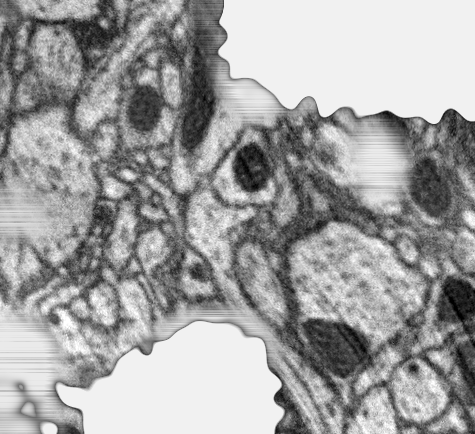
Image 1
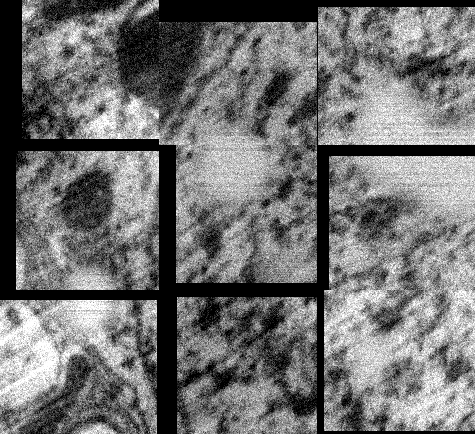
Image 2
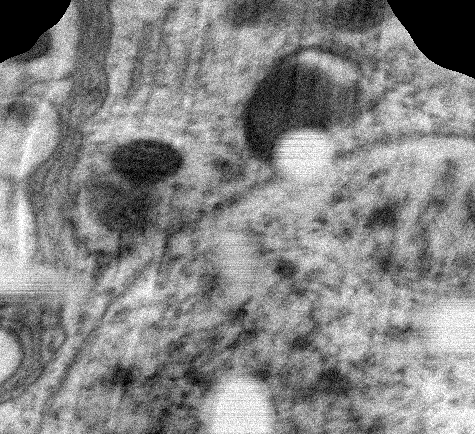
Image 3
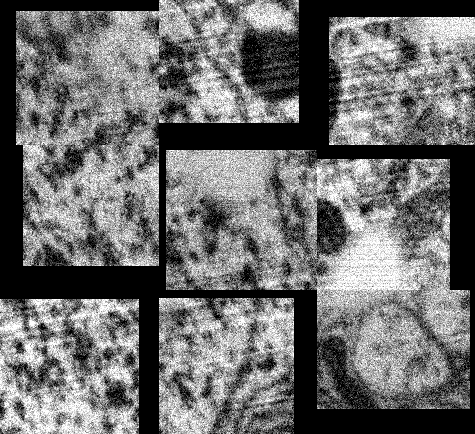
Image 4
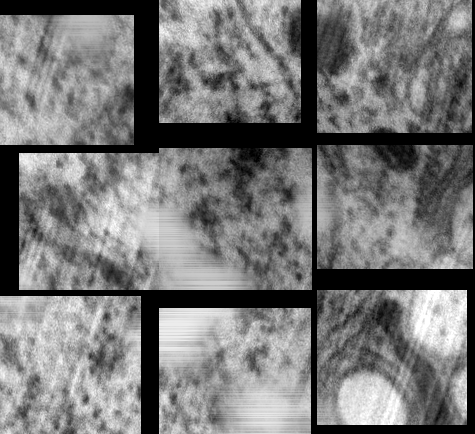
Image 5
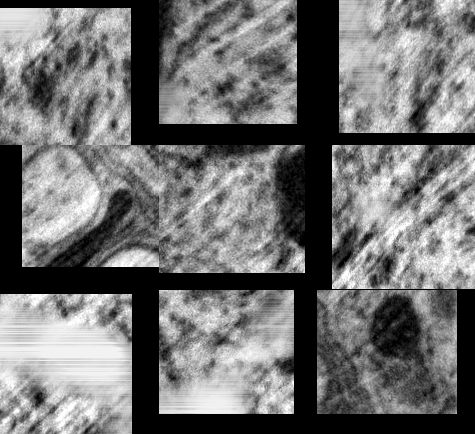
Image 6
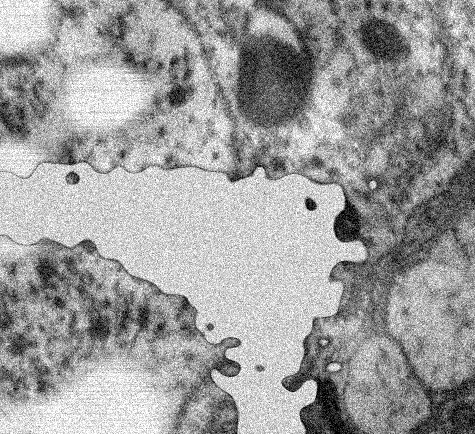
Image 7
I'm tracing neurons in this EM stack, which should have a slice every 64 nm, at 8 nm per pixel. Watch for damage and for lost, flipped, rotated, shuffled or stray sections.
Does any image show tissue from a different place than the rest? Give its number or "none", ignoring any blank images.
1

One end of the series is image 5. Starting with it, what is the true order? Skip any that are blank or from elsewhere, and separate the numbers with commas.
5, 4, 7, 3, 2, 6

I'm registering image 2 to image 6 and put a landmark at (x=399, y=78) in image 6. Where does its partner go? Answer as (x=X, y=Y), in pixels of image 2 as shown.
(x=356, y=102)

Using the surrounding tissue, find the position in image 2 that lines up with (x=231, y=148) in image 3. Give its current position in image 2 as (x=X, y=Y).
(x=137, y=116)

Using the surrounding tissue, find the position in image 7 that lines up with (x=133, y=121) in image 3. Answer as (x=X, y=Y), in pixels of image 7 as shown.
(x=373, y=201)

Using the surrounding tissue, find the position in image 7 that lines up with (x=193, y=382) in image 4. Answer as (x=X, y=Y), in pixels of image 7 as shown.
(x=161, y=370)

